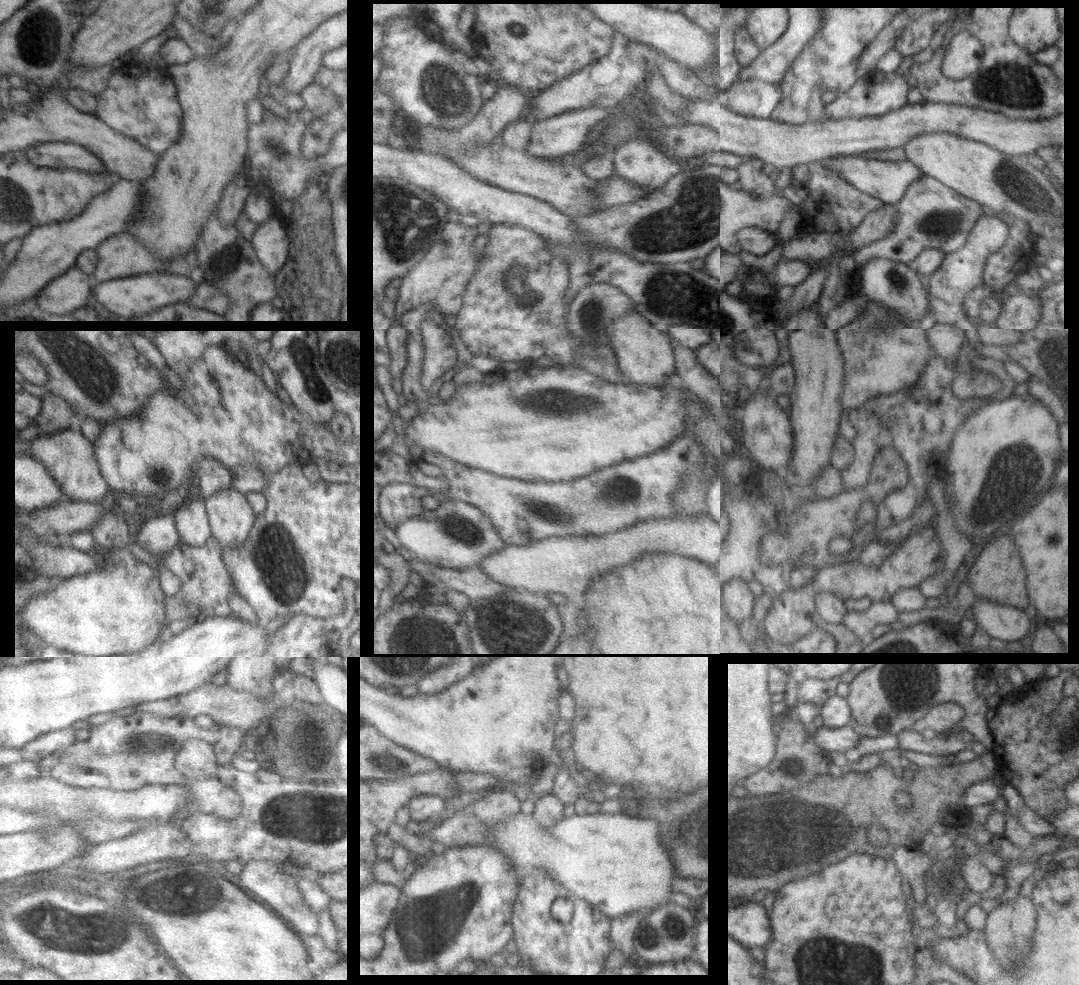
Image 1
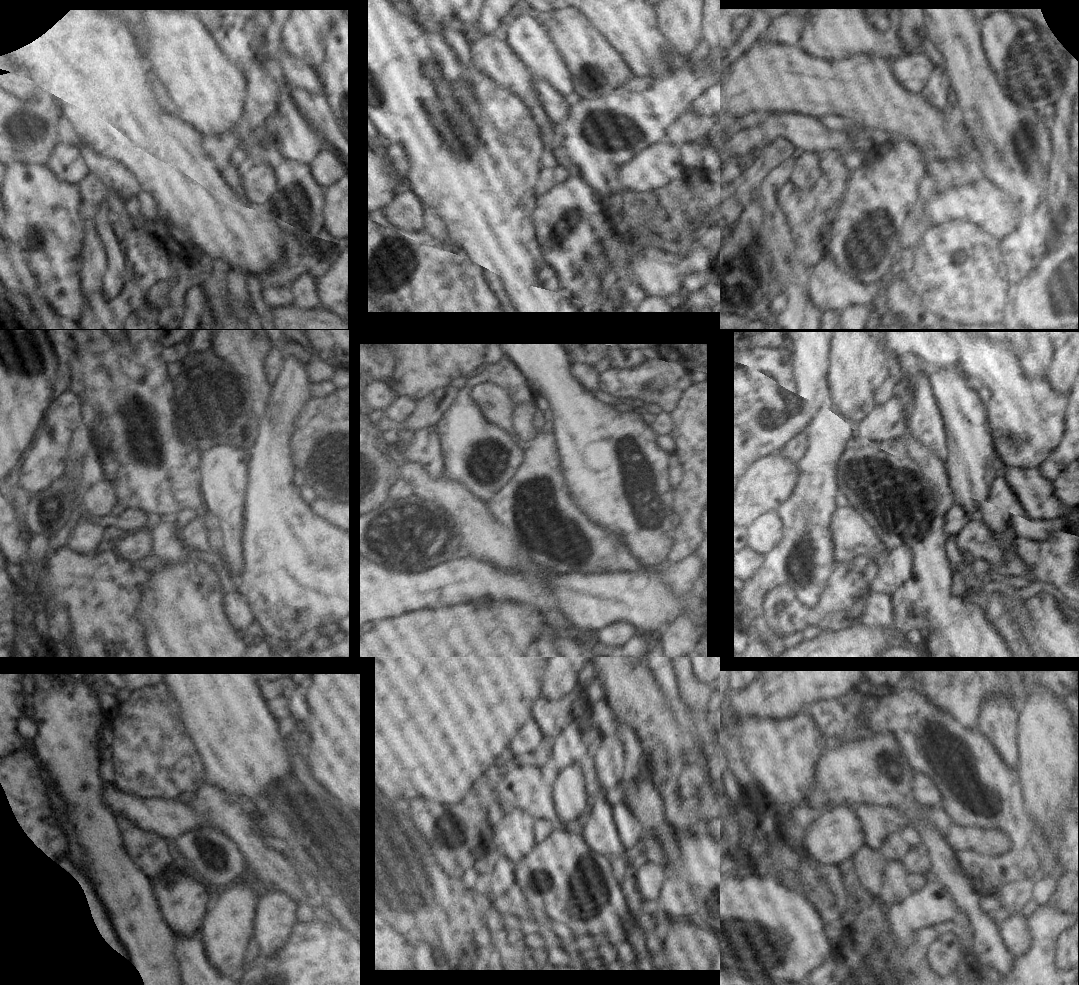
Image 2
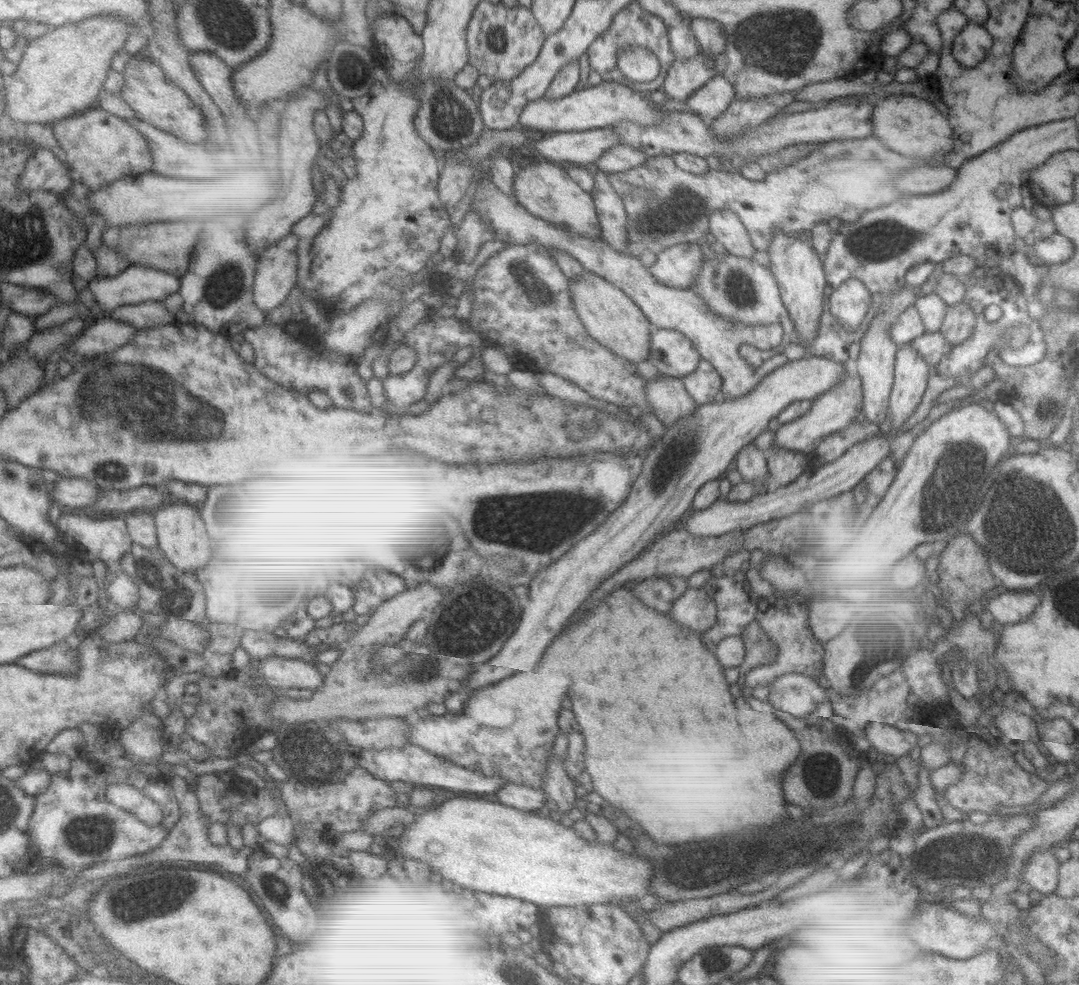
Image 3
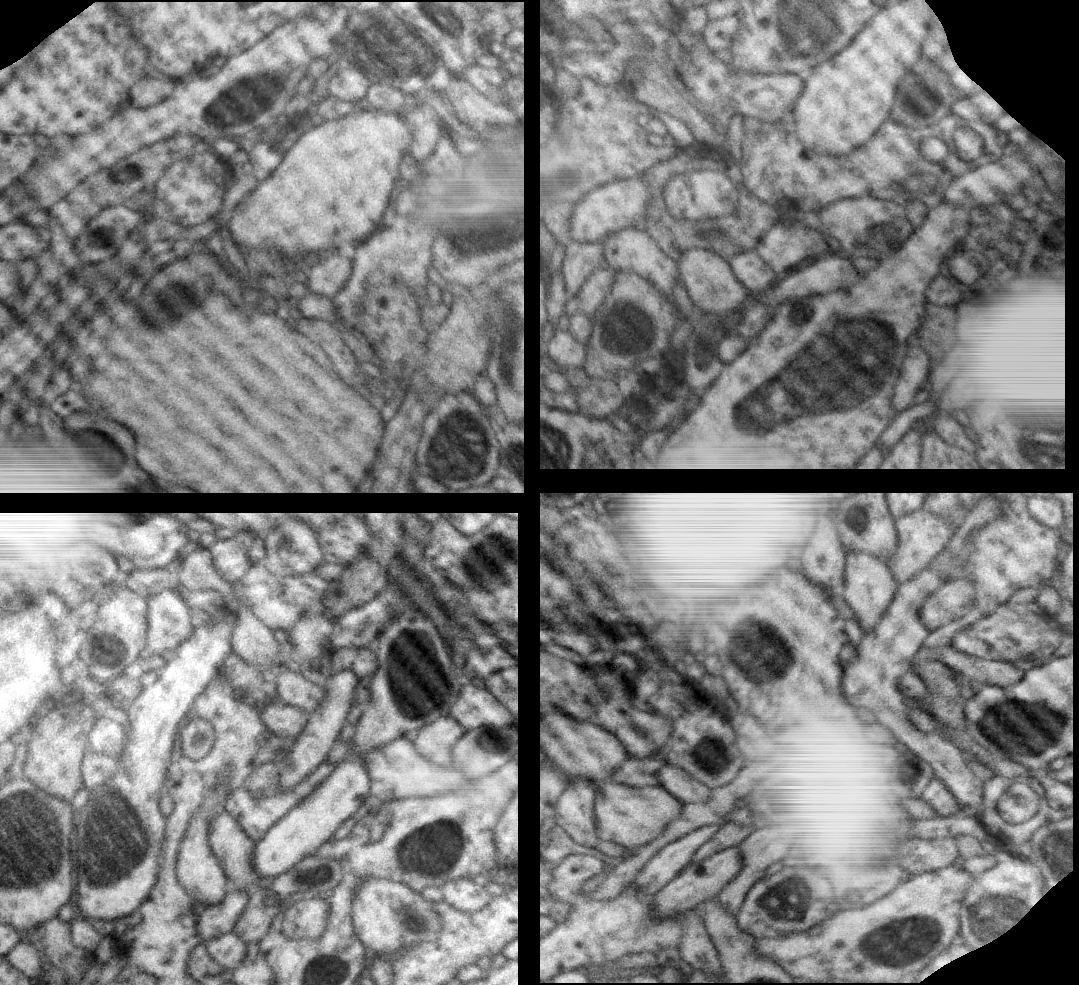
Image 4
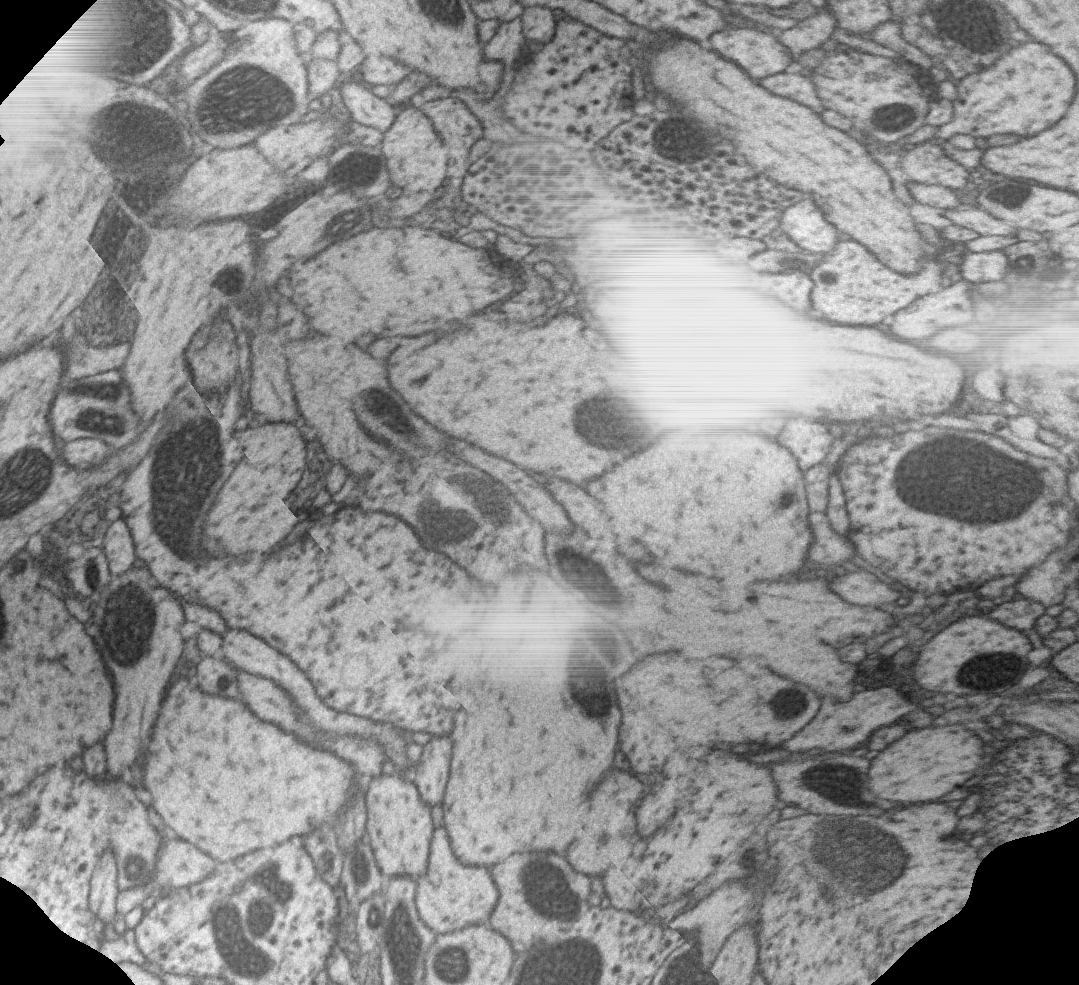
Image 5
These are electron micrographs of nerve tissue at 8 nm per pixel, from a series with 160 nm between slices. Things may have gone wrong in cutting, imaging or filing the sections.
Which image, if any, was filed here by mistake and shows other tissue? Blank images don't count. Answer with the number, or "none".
5

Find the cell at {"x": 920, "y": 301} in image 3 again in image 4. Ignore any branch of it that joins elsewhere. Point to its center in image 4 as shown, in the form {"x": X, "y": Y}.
{"x": 229, "y": 951}

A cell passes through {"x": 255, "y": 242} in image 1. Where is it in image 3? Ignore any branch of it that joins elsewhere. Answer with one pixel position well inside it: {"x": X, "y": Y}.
{"x": 275, "y": 276}

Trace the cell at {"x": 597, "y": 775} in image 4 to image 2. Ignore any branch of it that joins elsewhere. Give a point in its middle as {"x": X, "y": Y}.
{"x": 767, "y": 482}

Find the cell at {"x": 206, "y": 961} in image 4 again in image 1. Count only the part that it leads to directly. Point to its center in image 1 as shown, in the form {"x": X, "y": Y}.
{"x": 1019, "y": 314}

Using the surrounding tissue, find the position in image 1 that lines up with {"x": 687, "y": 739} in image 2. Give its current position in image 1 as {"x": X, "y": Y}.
{"x": 839, "y": 503}

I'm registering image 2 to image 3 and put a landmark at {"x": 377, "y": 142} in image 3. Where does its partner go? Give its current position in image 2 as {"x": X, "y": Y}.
{"x": 801, "y": 201}

